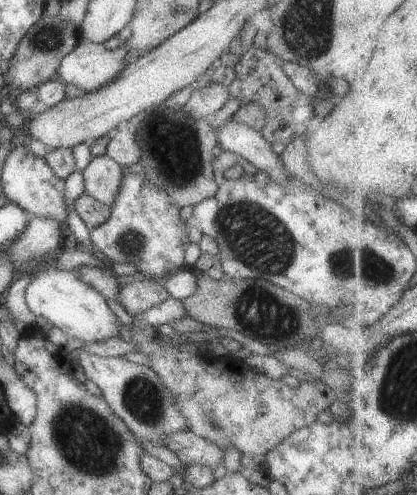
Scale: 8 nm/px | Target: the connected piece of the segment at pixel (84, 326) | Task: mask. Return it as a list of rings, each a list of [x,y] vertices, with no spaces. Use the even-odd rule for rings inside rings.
[[[52,262],[40,264],[31,268],[32,278],[25,290],[25,301],[29,311],[36,317],[41,316],[52,327],[71,338],[93,343],[107,341],[115,336],[119,338],[120,322],[109,310],[106,301],[97,293],[77,279],[75,269],[71,272],[57,271]]]

